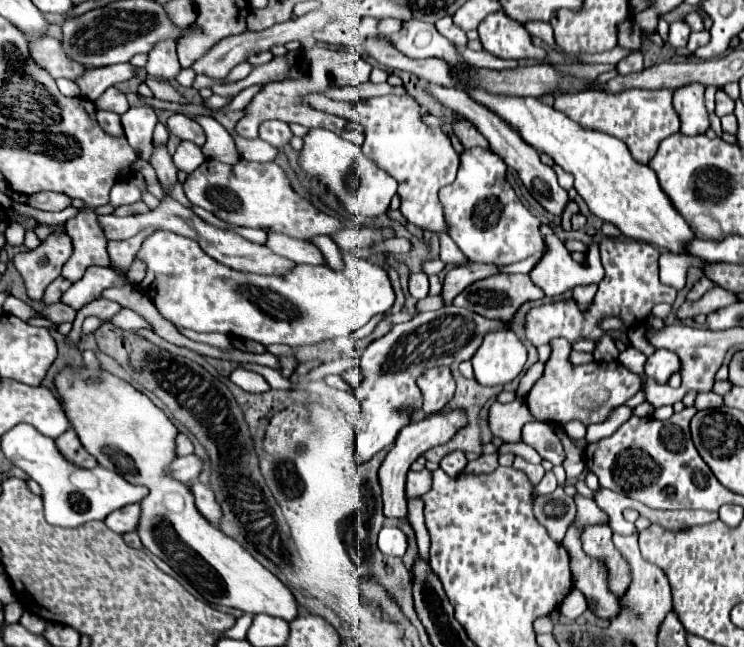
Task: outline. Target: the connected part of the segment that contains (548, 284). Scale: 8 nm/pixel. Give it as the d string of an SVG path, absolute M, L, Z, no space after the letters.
M556 234L544 236L548 246L546 254L532 268L532 282L544 290L546 296L556 296L566 290L572 290L576 284L598 284L602 280L600 256L592 258L590 266L582 266L570 258L570 252Z

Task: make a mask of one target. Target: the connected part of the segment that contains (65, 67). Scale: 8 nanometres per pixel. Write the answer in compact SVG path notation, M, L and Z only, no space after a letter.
M40 38L38 42L30 42L30 50L34 54L34 60L46 68L54 78L68 78L76 80L80 78L88 68L80 62L72 60L66 52L60 40L56 38Z

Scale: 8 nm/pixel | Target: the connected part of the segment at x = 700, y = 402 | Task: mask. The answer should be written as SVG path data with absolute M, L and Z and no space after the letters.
M704 392L704 394L698 394L696 398L696 408L698 410L720 408L722 406L722 396L720 394L714 394L714 392Z

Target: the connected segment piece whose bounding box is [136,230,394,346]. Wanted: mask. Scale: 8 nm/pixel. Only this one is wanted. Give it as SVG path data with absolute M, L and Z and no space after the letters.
M156 230L142 242L136 258L146 264L146 276L138 284L138 288L174 326L196 332L222 332L226 336L256 340L264 346L306 346L336 336L350 336L354 330L362 328L376 312L388 312L394 304L394 290L386 272L380 266L366 262L364 258L350 256L350 252L344 254L344 272L334 272L326 266L296 266L286 274L250 274L224 266L222 262L214 262L214 258L202 252L200 246L190 238L178 236L168 230Z

